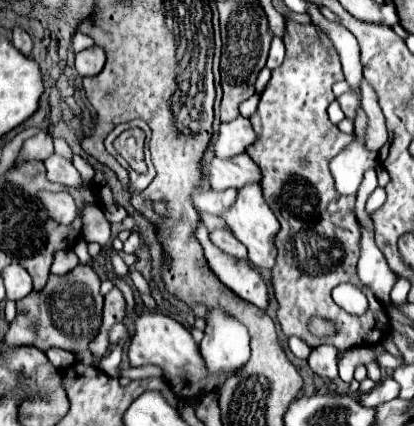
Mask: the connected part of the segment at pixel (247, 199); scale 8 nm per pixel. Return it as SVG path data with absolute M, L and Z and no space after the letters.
M260 184L244 186L244 188L238 192L236 204L234 204L230 210L226 210L222 218L224 218L226 224L230 226L232 234L248 248L248 258L250 258L252 266L272 270L274 264L276 264L276 246L274 246L274 238L276 238L276 234L278 234L278 230L280 230L280 224L278 224L276 216L272 214L272 210L268 208L268 204L264 202Z

